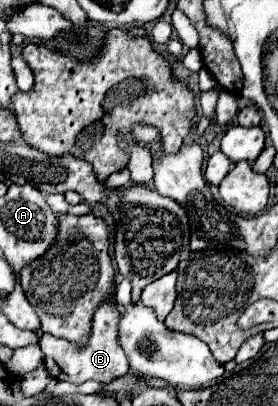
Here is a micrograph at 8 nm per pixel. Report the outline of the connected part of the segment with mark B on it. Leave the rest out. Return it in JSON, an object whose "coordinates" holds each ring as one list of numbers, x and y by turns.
{"coordinates":[[112,300,98,306,98,310,94,314,92,336,88,338,86,344,72,344,68,340,48,336,48,334,44,334,38,344,44,352,44,364,56,380,64,380,64,382,72,382,72,384,82,384,86,380,110,382,110,380,116,380,118,376,128,374,128,370,130,370,126,354,122,352,122,346,118,344,118,310]]}

